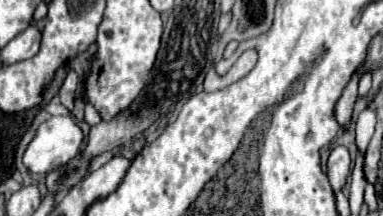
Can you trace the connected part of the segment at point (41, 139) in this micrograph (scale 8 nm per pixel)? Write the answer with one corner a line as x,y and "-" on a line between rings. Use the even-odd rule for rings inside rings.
53,116
39,126
37,136
27,146
23,164
33,174
49,174
81,154
83,138
85,134
73,116

